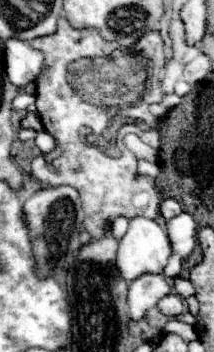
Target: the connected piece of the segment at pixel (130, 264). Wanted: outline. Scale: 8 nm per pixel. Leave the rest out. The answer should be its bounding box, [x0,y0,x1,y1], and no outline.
[117,216,171,280]

